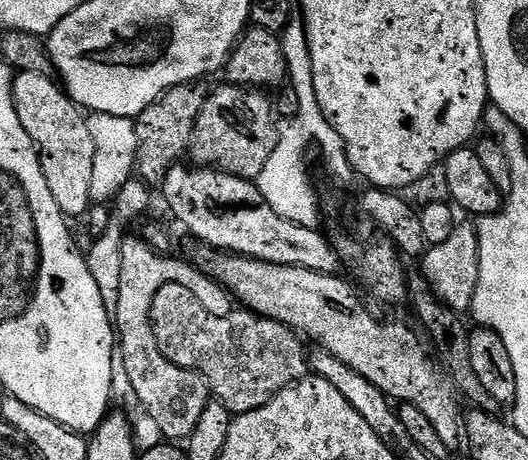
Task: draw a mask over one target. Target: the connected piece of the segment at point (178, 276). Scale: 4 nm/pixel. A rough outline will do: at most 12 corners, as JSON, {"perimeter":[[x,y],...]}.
{"perimeter":[[124,238],[116,344],[163,439],[188,440],[212,395],[160,352],[150,323],[164,284],[212,316],[236,302],[205,269]]}

